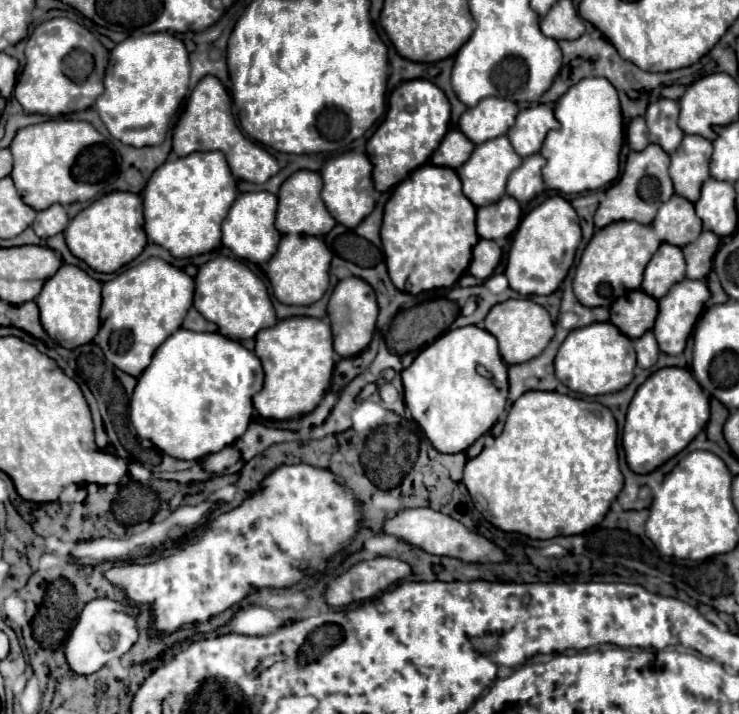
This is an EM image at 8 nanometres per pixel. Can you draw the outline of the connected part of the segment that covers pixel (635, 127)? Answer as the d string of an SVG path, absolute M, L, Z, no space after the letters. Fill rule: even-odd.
M636 116L630 120L628 124L628 146L632 150L644 150L644 146L648 146L648 134L646 134L646 122L642 116Z

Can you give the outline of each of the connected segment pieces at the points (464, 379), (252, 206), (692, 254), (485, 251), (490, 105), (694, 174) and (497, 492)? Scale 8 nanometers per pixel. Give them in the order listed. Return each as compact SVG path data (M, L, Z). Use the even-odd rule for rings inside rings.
M464 326L436 338L406 370L402 370L406 406L432 446L440 452L464 452L476 438L494 426L504 410L508 388L492 388L492 384L476 372L476 366L486 366L504 386L508 386L508 366L498 352L496 338L488 330Z
M246 192L236 198L232 204L232 210L228 212L228 218L224 218L222 226L222 244L230 248L238 258L262 264L276 252L276 246L282 238L282 234L276 230L276 206L278 198L270 192Z
M702 230L700 238L696 238L696 242L690 242L688 246L682 248L684 258L686 258L686 276L688 278L696 278L702 280L708 276L710 268L712 268L712 258L718 250L720 238L716 234L712 234L710 230Z
M482 238L472 250L472 262L470 262L468 272L472 276L480 278L480 280L486 280L494 272L494 268L498 266L500 256L502 256L500 246L494 240L484 240Z
M484 98L478 102L478 106L468 108L460 116L460 130L474 144L482 144L506 134L516 114L518 106L514 102L508 102L504 98Z
M686 134L680 148L670 154L670 178L674 182L676 194L696 202L700 198L700 188L708 174L708 162L712 158L712 142L700 136Z
M526 392L514 402L504 430L494 444L468 460L464 484L482 516L504 532L518 532L538 540L582 534L602 522L612 500L624 486L624 476L618 466L616 420L610 408L600 402L558 392Z

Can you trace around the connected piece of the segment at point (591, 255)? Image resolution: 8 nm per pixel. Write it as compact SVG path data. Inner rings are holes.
M612 222L610 226L596 230L578 264L578 286L574 278L574 294L578 296L578 302L584 306L608 308L616 298L628 294L628 290L638 290L644 278L644 268L658 246L660 238L656 238L652 226L638 222Z

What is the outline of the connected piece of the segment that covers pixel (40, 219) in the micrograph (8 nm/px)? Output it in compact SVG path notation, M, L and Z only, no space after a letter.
M56 204L56 206L50 206L48 210L40 210L36 214L36 222L32 224L32 230L40 238L50 238L58 232L64 232L66 224L68 224L68 214L66 214L64 206Z

